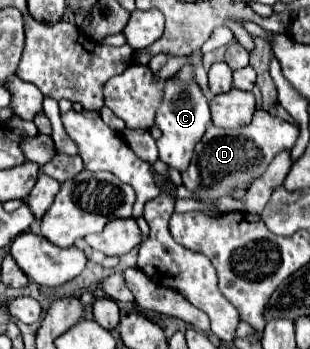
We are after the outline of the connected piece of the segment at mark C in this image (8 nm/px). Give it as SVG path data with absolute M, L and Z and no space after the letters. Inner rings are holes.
M176 79L168 81L168 89L164 91L164 103L160 105L160 111L156 111L156 127L162 129L162 137L156 141L160 159L174 167L176 171L186 171L194 153L196 143L204 137L204 131L212 125L208 101L202 95L198 83L180 83Z

